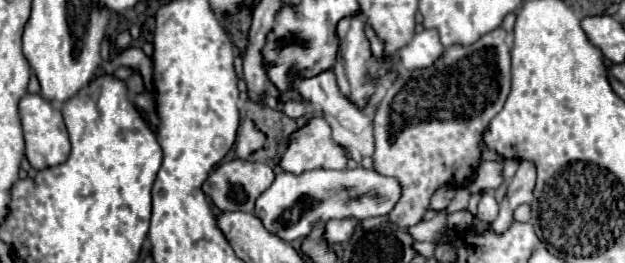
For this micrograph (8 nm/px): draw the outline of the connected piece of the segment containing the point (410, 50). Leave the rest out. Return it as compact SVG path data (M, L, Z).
M424 29L412 37L408 45L398 49L400 63L408 69L426 69L444 55L444 45L438 39L438 31Z

